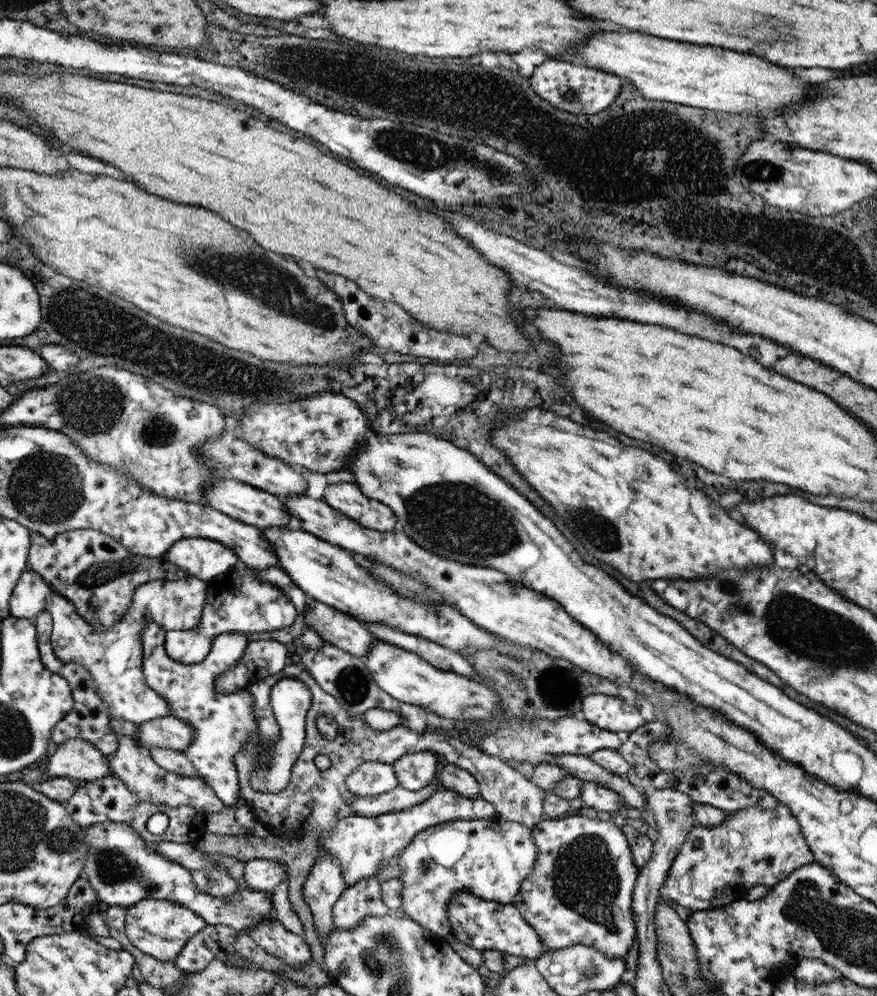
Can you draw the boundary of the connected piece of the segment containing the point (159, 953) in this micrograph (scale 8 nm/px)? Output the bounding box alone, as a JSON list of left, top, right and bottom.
[123,899,205,961]

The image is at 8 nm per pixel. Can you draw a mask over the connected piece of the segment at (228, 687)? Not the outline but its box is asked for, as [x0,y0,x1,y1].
[212,639,287,692]

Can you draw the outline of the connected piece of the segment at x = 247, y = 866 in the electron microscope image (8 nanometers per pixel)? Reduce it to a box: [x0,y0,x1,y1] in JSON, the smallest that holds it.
[244,858,286,891]

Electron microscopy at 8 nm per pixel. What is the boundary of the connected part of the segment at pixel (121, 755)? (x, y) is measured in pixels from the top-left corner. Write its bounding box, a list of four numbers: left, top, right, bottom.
[107,735,231,814]

